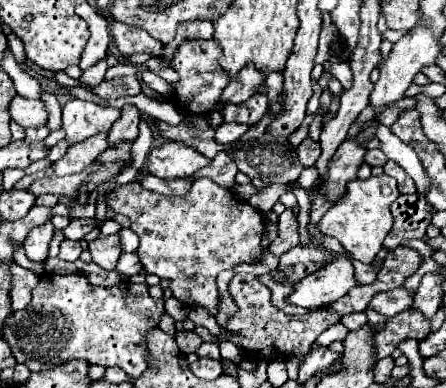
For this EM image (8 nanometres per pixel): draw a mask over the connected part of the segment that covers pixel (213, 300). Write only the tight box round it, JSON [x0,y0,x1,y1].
[105,178,263,316]

